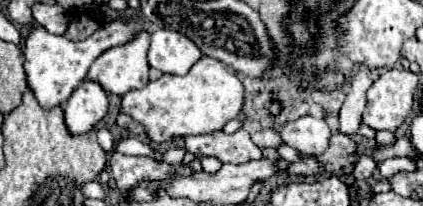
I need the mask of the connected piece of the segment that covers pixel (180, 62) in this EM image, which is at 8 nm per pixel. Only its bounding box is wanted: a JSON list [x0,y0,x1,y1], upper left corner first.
[149,30,201,74]

